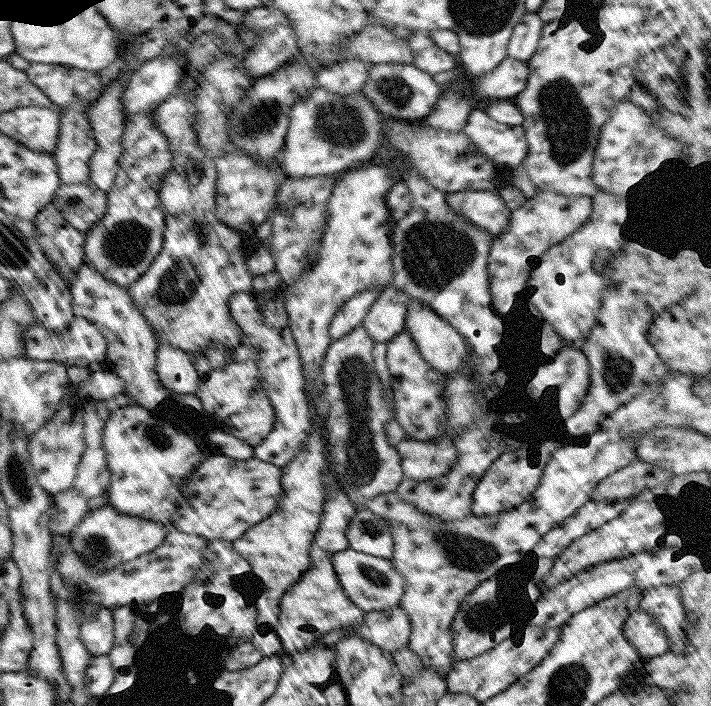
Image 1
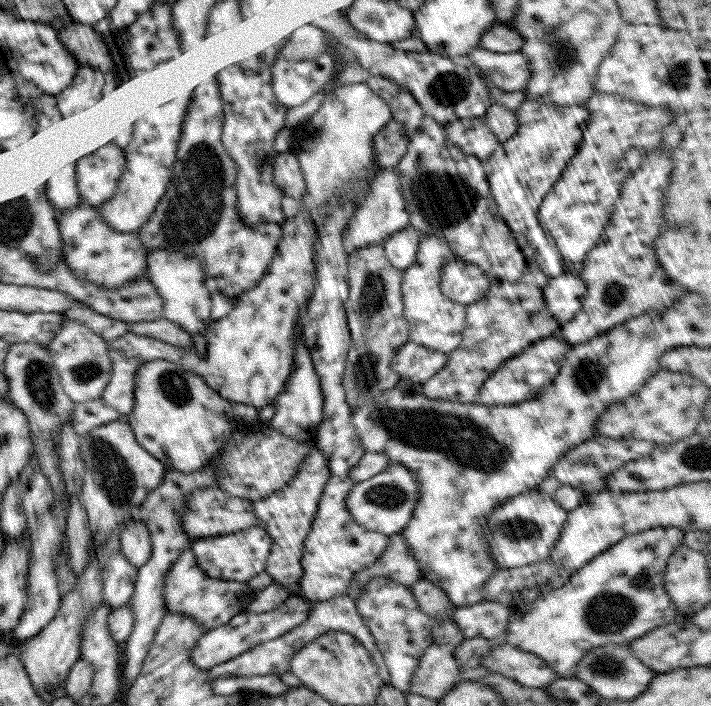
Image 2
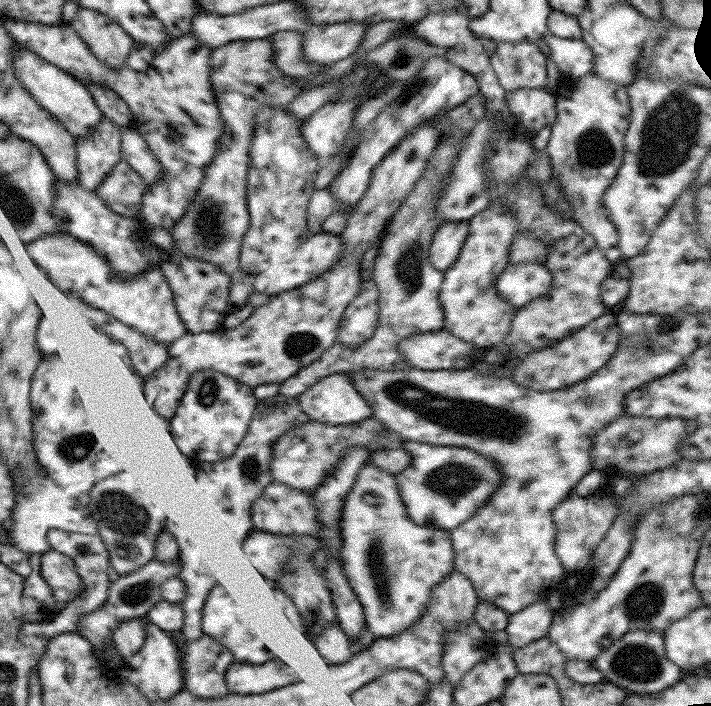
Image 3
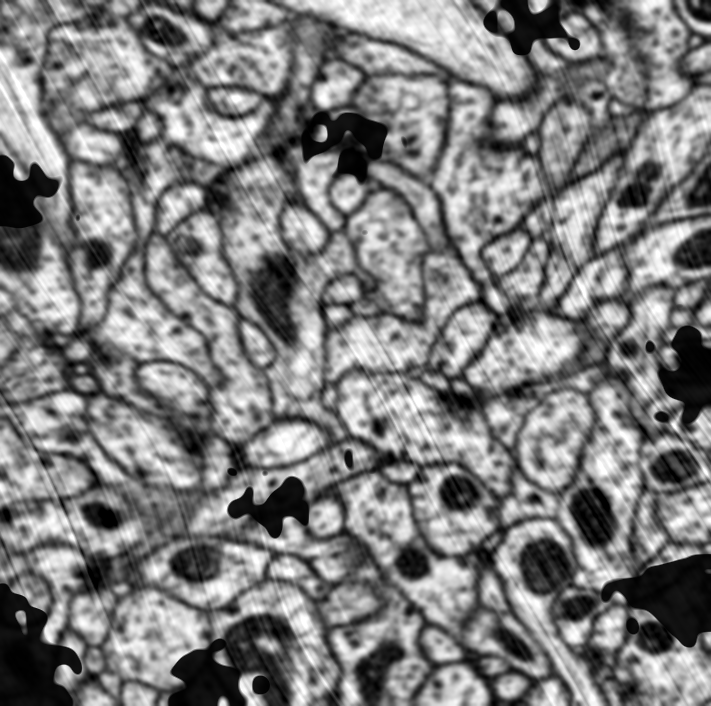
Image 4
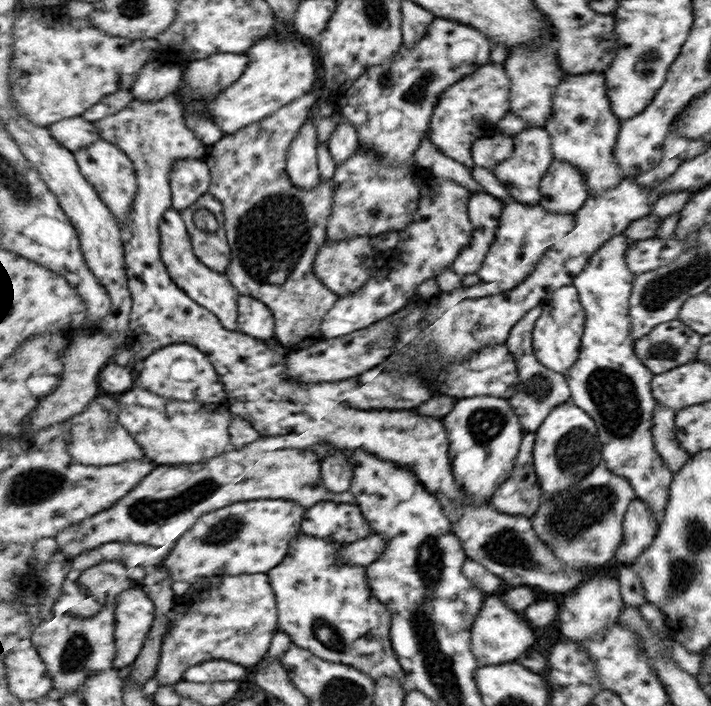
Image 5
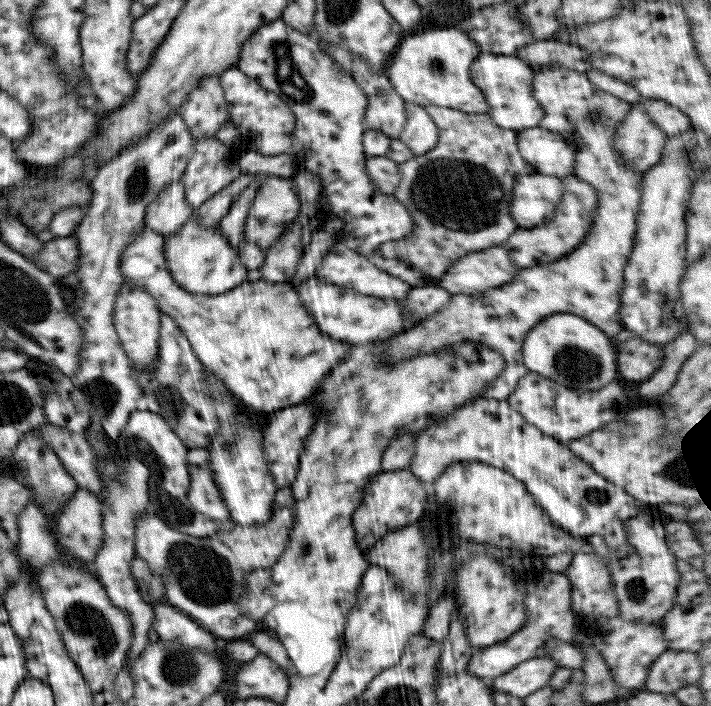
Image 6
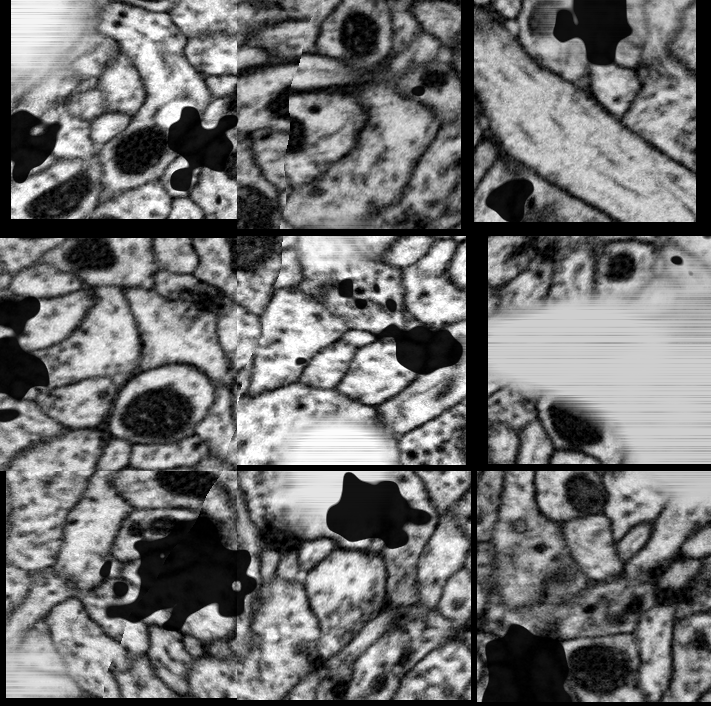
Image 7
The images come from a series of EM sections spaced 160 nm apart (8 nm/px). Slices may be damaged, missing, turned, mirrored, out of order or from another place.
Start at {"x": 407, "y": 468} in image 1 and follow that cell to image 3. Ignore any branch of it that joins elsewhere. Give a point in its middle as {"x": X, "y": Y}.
{"x": 434, "y": 350}

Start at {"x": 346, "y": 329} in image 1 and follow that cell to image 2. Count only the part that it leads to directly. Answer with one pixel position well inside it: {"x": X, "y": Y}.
{"x": 385, "y": 209}

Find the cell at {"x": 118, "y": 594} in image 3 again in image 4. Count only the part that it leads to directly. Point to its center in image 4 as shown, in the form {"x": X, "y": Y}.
{"x": 489, "y": 633}

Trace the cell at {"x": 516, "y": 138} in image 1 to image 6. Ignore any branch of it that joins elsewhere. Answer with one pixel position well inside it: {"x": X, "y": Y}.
{"x": 671, "y": 121}

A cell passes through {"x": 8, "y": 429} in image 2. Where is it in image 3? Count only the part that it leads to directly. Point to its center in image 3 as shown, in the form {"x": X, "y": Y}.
{"x": 0, "y": 617}

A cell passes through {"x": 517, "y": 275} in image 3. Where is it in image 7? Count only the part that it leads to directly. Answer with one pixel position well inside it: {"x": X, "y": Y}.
{"x": 165, "y": 404}

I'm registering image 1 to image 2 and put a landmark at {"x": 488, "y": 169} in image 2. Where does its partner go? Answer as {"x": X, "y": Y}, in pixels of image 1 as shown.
{"x": 494, "y": 231}

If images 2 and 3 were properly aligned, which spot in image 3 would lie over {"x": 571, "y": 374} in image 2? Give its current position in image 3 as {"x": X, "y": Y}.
{"x": 619, "y": 356}

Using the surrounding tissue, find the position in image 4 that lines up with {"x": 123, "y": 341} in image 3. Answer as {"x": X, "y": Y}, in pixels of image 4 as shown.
{"x": 547, "y": 409}

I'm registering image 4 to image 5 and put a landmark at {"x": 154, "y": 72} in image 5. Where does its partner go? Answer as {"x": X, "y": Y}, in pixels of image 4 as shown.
{"x": 158, "y": 92}

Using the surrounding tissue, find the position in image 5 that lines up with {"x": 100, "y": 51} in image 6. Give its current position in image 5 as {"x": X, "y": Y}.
{"x": 661, "y": 43}

